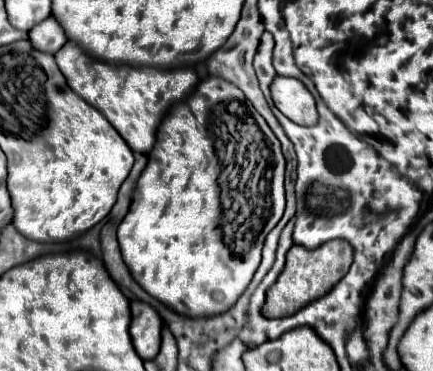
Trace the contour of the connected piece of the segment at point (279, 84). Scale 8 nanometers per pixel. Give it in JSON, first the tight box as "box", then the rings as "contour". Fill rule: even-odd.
{"box":[270,77,318,127],"contour":[[[276,77],[270,85],[274,105],[294,123],[312,127],[318,123],[316,101],[302,81],[294,77]]]}

